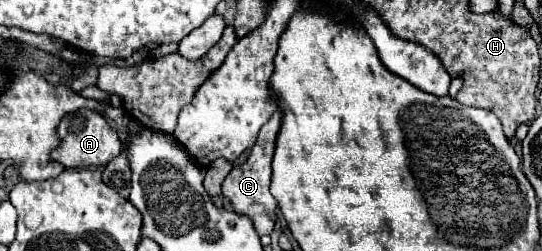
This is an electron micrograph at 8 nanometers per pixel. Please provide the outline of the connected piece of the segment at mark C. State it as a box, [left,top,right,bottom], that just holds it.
[223,111,283,235]

